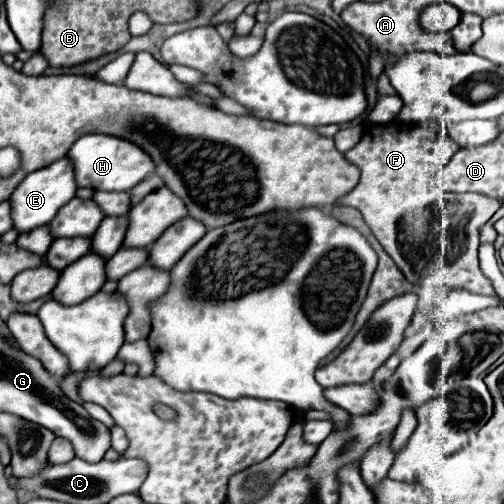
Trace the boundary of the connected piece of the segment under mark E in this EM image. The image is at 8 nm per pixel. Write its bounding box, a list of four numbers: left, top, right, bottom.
[10,158,76,232]

